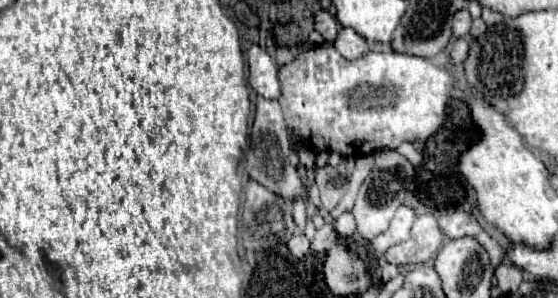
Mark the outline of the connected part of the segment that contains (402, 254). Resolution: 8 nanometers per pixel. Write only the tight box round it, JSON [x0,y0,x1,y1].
[397,215,445,265]

